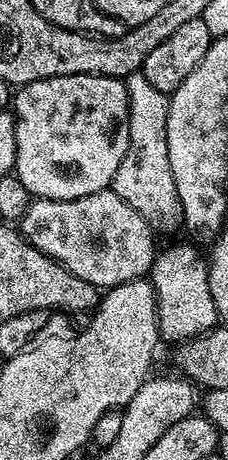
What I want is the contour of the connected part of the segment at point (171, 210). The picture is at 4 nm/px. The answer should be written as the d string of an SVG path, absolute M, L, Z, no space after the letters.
M141 71L130 74L125 84L129 92L129 146L110 189L130 207L136 208L152 230L160 234L170 232L183 223L178 185L173 179L170 160L170 98L153 88Z

